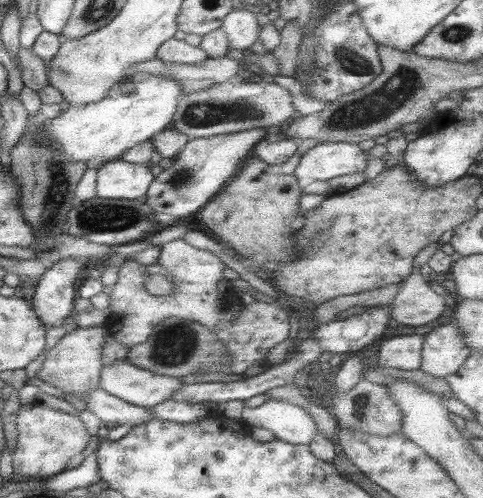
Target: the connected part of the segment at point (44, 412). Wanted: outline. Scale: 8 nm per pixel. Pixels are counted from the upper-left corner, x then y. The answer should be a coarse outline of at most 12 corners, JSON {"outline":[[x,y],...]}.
{"outline":[[20,405],[14,472],[64,471],[91,437],[76,412]]}

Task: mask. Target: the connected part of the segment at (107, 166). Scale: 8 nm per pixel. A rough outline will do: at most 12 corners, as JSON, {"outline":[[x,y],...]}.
{"outline":[[121,159],[97,166],[96,196],[145,197],[157,169]]}

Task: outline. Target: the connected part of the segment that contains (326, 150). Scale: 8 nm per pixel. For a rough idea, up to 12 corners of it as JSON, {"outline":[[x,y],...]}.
{"outline":[[326,142],[302,155],[302,185],[364,173],[356,144]]}

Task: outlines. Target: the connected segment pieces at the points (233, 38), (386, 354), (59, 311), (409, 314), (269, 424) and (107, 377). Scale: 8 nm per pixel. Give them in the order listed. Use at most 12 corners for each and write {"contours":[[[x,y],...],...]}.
{"contours":[[[234,9],[221,29],[229,47],[243,51],[261,26],[250,10]],[[423,336],[382,342],[372,363],[418,370]],[[88,257],[51,264],[31,307],[62,326],[78,297],[74,281]],[[415,271],[399,285],[388,313],[404,326],[424,326],[444,312]],[[268,400],[241,419],[290,444],[308,445],[317,430],[304,408]],[[119,360],[99,388],[150,409],[184,383]]]}

